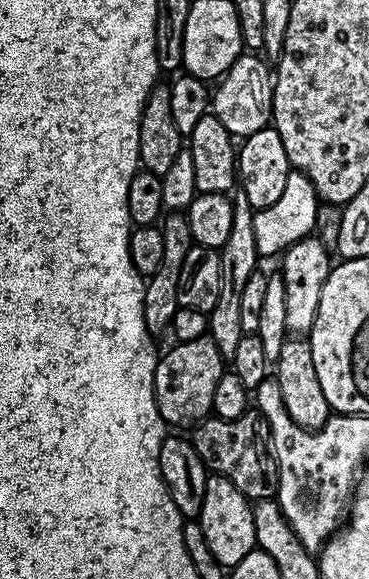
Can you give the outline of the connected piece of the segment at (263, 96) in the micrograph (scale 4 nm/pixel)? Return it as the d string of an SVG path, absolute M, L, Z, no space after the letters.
M244 53L237 57L237 61L233 61L233 65L228 69L223 78L218 80L217 86L214 88L211 96L210 114L217 117L217 121L221 121L221 125L225 125L225 129L229 129L229 133L233 137L246 137L257 133L257 129L268 126L272 122L271 102L273 101L273 93L275 92L275 84L273 82L273 71L269 66L268 60L259 53Z

